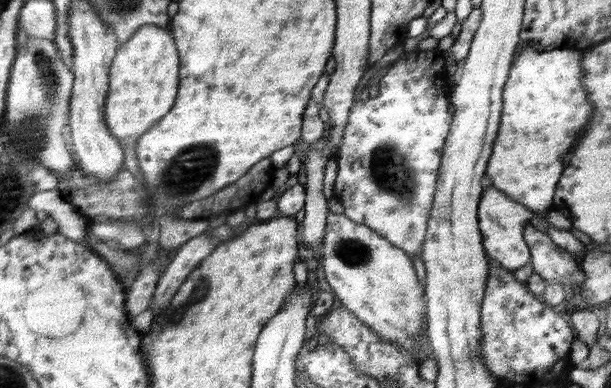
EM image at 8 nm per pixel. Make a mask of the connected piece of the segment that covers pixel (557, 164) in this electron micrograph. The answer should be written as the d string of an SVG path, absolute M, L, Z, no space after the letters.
M568 48L544 51L541 49L524 50L515 64L511 66L506 91L503 92L502 126L498 139L495 140L494 155L491 156L487 175L492 187L513 198L531 211L545 211L554 203L553 195L557 193L557 181L563 171L563 155L577 141L579 131L587 125L591 117L591 105L587 101L585 89L581 87L581 59L583 50Z

